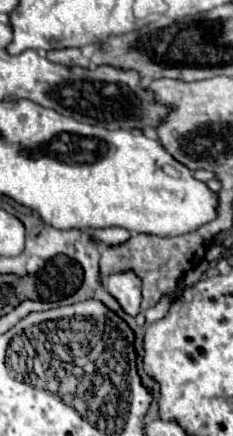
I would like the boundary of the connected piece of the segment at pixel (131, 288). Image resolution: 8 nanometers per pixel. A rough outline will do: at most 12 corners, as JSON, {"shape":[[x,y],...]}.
{"shape":[[113,273],[105,289],[135,317],[141,281],[135,273]]}

